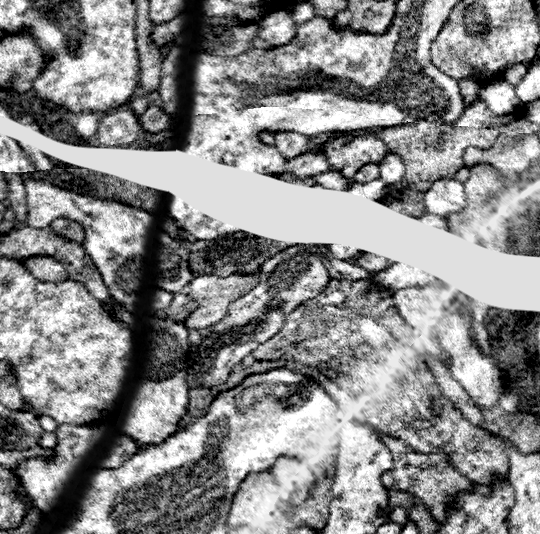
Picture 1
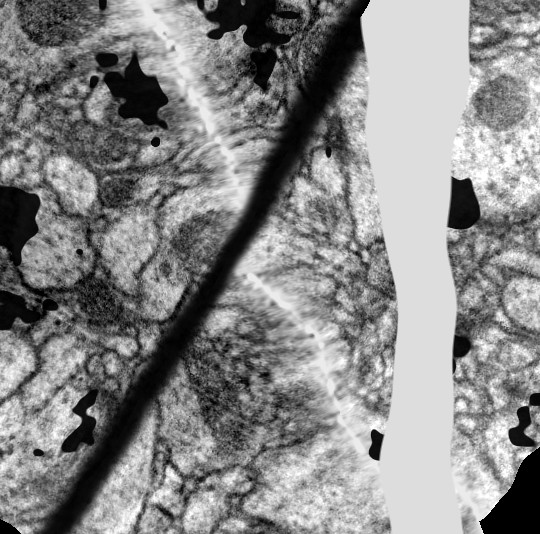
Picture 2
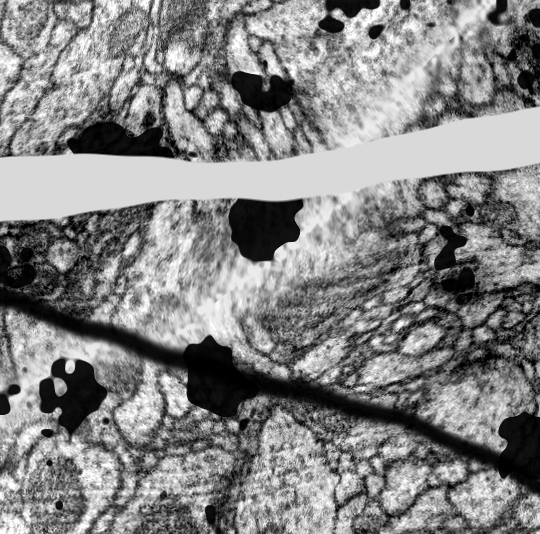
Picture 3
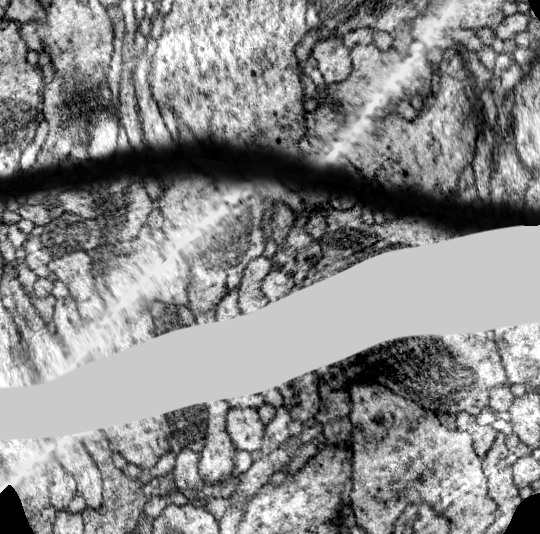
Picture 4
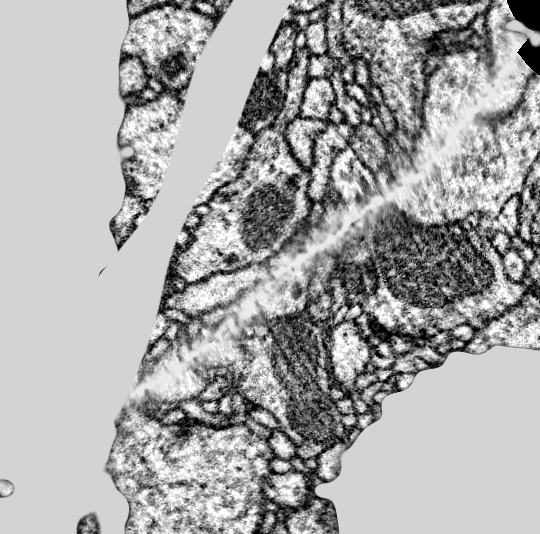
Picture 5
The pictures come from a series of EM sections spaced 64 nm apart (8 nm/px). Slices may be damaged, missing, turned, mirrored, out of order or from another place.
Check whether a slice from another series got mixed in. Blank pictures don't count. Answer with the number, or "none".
1

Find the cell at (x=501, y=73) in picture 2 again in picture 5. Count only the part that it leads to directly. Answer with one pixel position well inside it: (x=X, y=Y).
(x=165, y=498)

